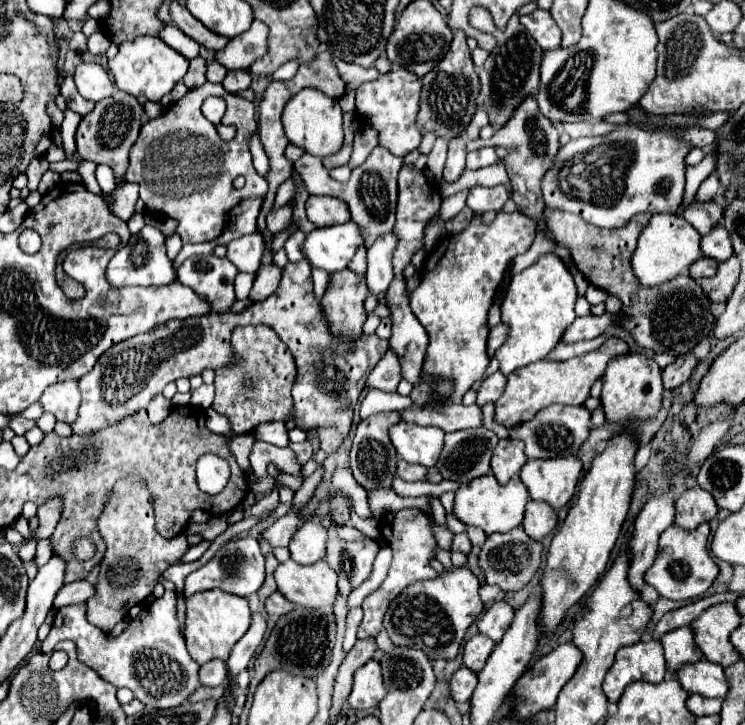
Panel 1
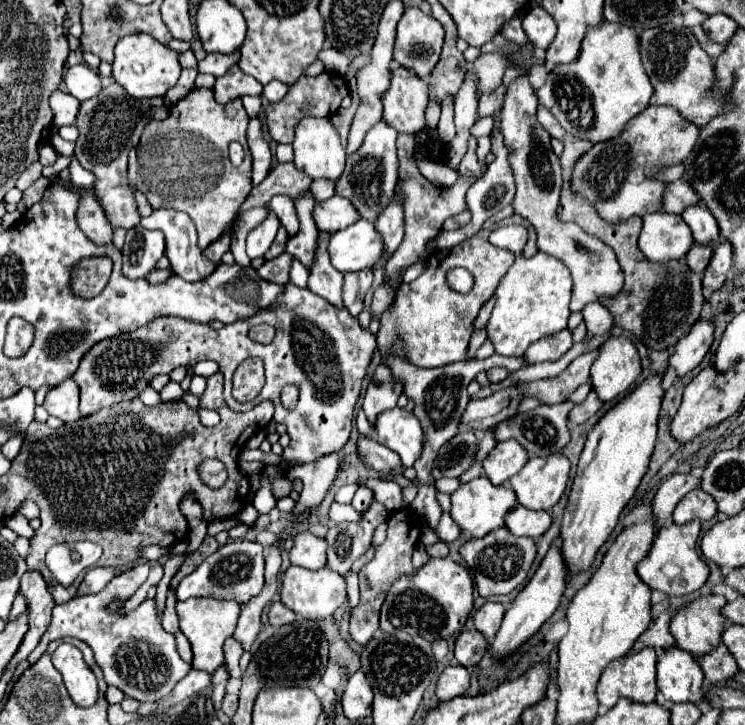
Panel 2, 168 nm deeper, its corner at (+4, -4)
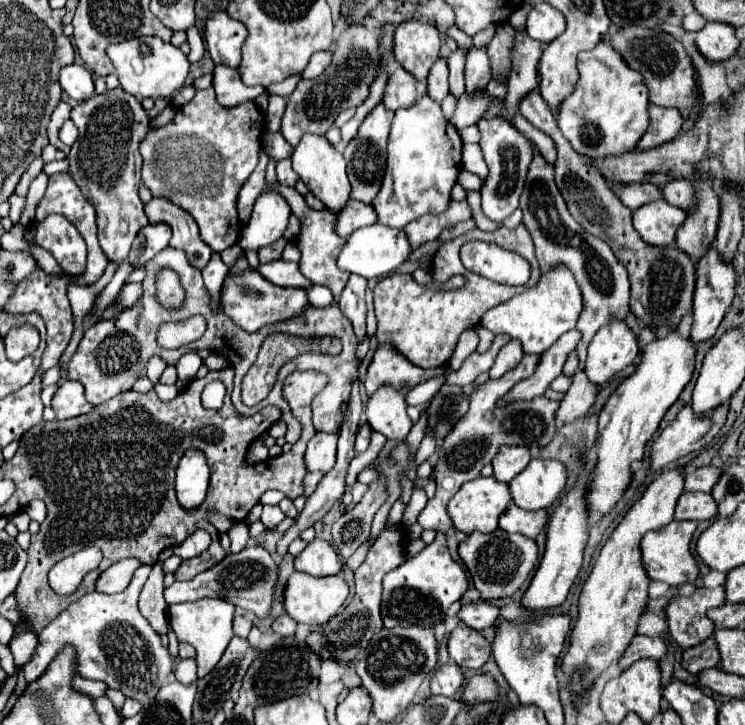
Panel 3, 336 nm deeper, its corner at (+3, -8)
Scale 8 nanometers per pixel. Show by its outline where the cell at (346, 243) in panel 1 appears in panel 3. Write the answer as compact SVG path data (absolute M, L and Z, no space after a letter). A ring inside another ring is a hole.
M373 224L373 226L367 226L367 228L353 232L347 238L347 244L339 254L339 268L353 272L353 274L359 274L369 280L369 278L377 278L377 276L387 276L389 272L399 268L411 256L411 252L413 250L411 250L411 244L409 244L405 230L389 228L383 224Z

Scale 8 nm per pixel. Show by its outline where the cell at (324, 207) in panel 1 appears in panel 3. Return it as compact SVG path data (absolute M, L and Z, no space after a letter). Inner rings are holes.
M349 200L345 210L337 216L337 234L349 236L353 230L377 224L377 212L371 204Z

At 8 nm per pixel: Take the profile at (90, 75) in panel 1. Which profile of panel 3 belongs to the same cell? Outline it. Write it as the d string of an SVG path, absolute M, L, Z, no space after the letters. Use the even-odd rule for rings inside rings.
M81 64L63 66L59 72L59 84L63 92L77 102L89 100L93 96L93 76Z

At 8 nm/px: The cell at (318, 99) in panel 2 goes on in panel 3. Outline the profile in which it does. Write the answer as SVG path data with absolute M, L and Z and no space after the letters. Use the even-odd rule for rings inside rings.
M365 24L349 26L335 42L341 46L333 52L331 66L319 78L299 80L297 88L289 96L289 104L281 124L281 134L291 146L297 146L303 134L323 136L333 126L341 110L357 108L365 102L381 64L381 38L383 38L383 28L369 30Z

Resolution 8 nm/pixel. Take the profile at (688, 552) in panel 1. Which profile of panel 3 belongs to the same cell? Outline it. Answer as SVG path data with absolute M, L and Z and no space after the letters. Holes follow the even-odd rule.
M669 522L665 528L649 532L643 542L641 542L641 550L643 550L643 564L647 570L647 576L653 580L661 580L667 582L669 586L679 586L685 582L695 582L699 568L695 558L691 556L689 544L693 538L693 532L697 528L697 522Z

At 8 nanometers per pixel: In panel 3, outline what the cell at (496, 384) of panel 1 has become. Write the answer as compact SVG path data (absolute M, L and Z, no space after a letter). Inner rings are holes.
M509 340L509 342L499 350L499 354L497 354L497 358L495 358L495 364L493 364L491 370L489 370L489 378L499 378L499 376L503 376L507 370L515 368L515 366L521 362L523 354L525 354L525 352L523 352L521 344L519 344L517 340Z

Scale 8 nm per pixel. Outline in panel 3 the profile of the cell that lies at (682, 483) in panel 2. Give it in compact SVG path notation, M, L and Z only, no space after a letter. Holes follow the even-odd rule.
M715 466L697 468L689 472L687 476L683 468L661 472L649 484L643 496L629 508L629 512L623 516L619 526L613 530L613 534L601 548L601 554L583 586L583 592L579 598L579 620L571 632L569 652L563 658L563 670L569 678L575 672L575 668L579 666L589 668L585 682L571 684L571 692L577 694L585 690L591 682L595 682L599 674L625 652L625 648L631 642L631 636L635 636L639 616L645 610L647 600L649 600L647 598L649 578L643 568L641 546L639 546L641 538L649 530L659 530L673 520L673 510L675 510L677 498L683 492L683 484L685 484L685 490L689 492L711 492L721 474L723 474L721 468L715 468Z

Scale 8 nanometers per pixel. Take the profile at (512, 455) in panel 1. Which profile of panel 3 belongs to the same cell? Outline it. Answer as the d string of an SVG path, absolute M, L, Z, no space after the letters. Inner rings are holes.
M505 446L497 452L493 458L493 468L495 468L495 478L503 482L511 482L525 466L529 464L531 454L527 446Z

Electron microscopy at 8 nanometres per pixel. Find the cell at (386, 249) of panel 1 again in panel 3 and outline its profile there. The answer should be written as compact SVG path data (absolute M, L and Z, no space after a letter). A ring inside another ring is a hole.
M429 94L409 108L399 108L393 118L387 146L387 168L379 194L373 200L379 222L391 228L405 228L423 214L441 214L449 208L451 188L461 172L461 136L443 116L441 104Z

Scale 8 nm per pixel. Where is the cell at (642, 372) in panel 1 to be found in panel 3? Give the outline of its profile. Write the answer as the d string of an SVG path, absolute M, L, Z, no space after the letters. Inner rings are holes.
M609 320L589 344L585 374L593 384L609 380L613 374L633 364L639 354L635 334L621 320Z

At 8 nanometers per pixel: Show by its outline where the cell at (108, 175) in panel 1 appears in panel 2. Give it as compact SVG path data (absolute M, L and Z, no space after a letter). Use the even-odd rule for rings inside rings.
M72 158L72 164L68 166L68 170L70 170L70 178L72 178L74 184L78 184L78 186L94 186L96 176L90 174L88 170L84 170L74 158Z

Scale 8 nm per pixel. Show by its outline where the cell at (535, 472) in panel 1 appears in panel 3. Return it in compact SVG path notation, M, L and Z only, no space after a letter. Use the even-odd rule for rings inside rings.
M533 458L529 466L509 482L513 502L523 510L549 508L563 492L565 466L557 460Z

